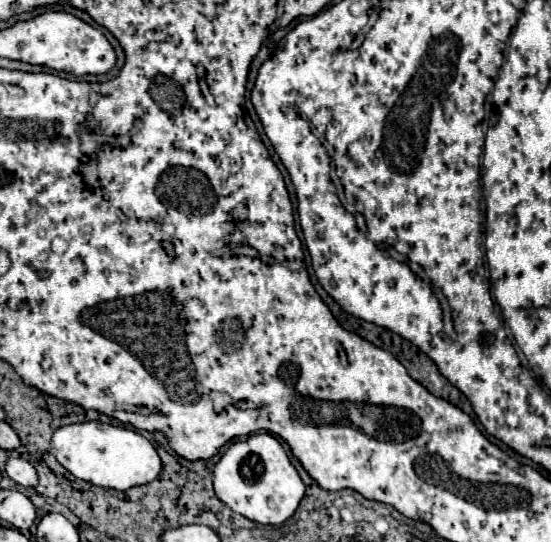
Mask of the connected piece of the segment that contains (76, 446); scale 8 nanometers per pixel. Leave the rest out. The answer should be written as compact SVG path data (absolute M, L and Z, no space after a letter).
M78 422L62 426L52 436L52 446L56 450L56 460L72 472L76 478L92 482L102 488L128 490L132 486L152 482L162 468L160 456L148 438L136 430L122 426L102 424L102 422Z

